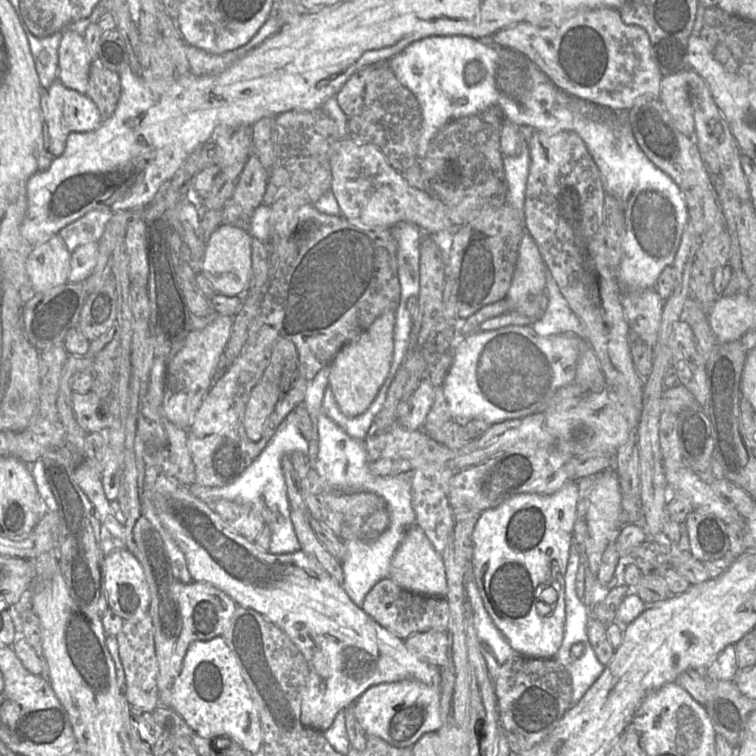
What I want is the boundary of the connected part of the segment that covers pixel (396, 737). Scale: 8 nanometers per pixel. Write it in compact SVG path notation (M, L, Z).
M405 679L371 686L355 701L352 711L368 736L377 736L396 747L412 747L425 733L441 727L440 698L440 685L429 686L418 680Z

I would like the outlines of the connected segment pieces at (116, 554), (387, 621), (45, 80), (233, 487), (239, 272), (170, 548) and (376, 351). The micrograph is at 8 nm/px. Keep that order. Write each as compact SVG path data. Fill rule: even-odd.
M116 548L104 559L104 586L108 608L124 621L148 612L150 592L137 558L125 548Z
M390 576L380 580L366 595L361 608L381 626L405 640L415 633L430 630L446 632L450 609L445 597L434 597L407 591Z
M20 19L20 23L27 36L40 83L43 88L48 88L58 78L58 49L63 32L40 38L29 30L24 20Z
M291 413L284 419L261 454L231 484L222 487L203 487L190 485L191 492L200 500L212 504L219 499L226 499L250 505L254 508L271 531L269 552L288 554L301 550L301 545L291 521L291 505L287 494L281 459L293 451L309 453L309 441L297 425L290 419Z
M220 224L210 235L203 255L201 273L212 285L216 294L234 297L242 296L252 278L251 249L252 236L244 228Z
M141 502L141 504L143 516L157 530L163 541L174 579L181 583L191 583L192 578L188 570L187 560L184 553L164 527L152 506L144 504L143 502Z
M395 311L380 315L355 340L347 343L329 364L329 386L341 413L347 417L362 414L371 405L384 384L394 351Z

